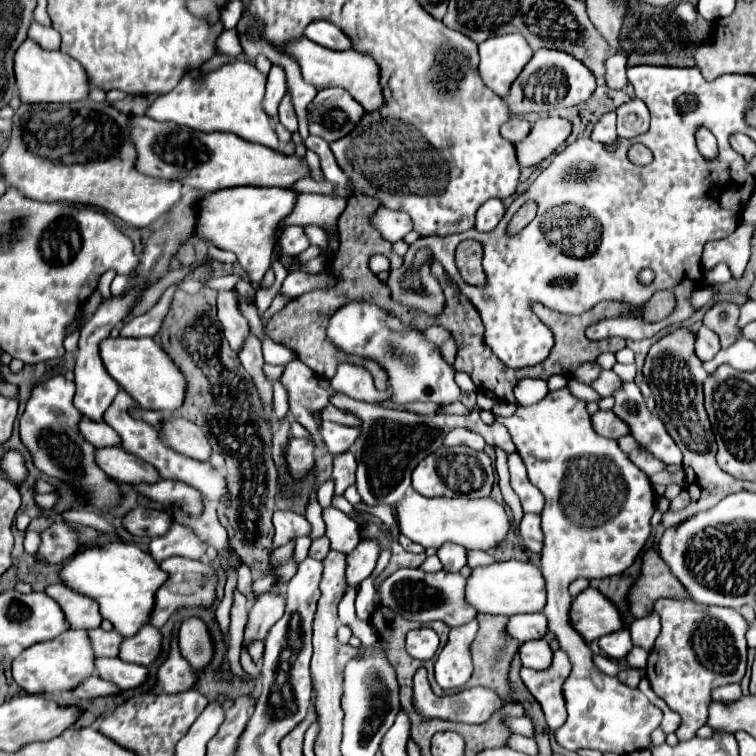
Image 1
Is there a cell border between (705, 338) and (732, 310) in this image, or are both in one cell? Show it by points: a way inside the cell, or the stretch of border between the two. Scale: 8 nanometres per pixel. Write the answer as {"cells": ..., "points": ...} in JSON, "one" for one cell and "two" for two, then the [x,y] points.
{"cells":"two","points":[[704,325],[710,327],[712,330],[716,332],[716,334],[718,334],[721,343],[721,349]]}

